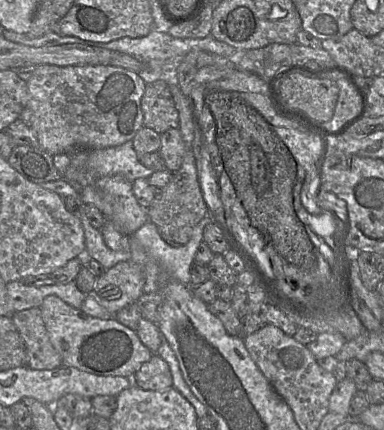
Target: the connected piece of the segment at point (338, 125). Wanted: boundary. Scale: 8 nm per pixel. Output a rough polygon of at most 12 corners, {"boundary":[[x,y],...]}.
{"boundary":[[332,72],[339,89],[327,129],[341,129],[356,116],[360,99],[343,74]]}

